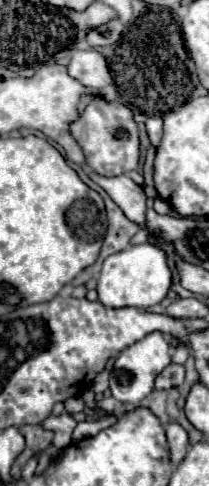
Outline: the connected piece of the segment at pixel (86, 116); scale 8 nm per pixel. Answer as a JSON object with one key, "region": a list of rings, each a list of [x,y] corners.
{"region":[[[94,99],[80,115],[80,119],[72,123],[70,129],[86,155],[88,167],[98,175],[114,177],[114,175],[124,175],[132,169],[138,169],[138,157],[140,157],[138,127],[132,119],[132,111],[126,105],[118,101],[104,103],[102,99]]]}

